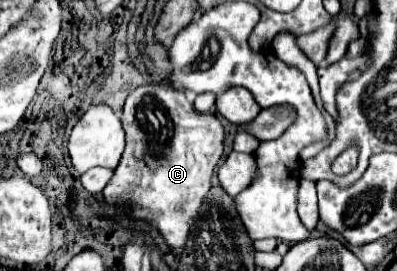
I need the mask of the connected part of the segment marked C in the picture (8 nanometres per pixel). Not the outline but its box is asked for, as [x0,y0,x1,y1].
[103,83,223,253]

